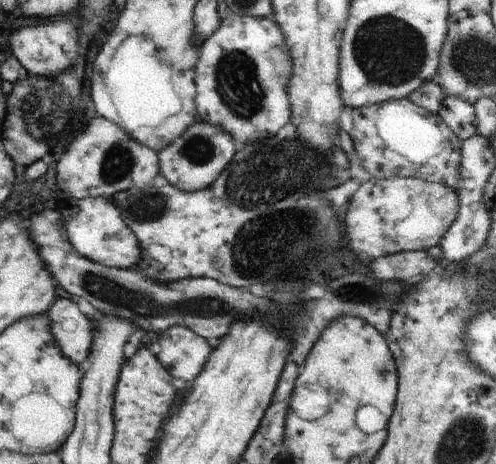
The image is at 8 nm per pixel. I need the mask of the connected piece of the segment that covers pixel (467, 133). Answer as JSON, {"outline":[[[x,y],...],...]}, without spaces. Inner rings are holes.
{"outline":[[[445,95],[437,114],[461,141],[477,134],[476,112],[474,106],[466,100],[458,96]]]}

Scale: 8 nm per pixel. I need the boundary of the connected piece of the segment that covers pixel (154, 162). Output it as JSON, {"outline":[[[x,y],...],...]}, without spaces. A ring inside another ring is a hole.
{"outline":[[[97,115],[86,122],[86,128],[78,132],[76,140],[70,142],[70,146],[62,154],[62,160],[57,162],[57,196],[65,201],[72,197],[83,199],[114,196],[122,190],[135,192],[159,184],[160,174],[159,158],[155,150],[128,136],[124,129],[116,126],[111,120]]]}

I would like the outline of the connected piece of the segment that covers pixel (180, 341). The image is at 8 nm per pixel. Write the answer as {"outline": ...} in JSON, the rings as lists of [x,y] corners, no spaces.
{"outline":[[[172,326],[161,332],[154,350],[158,362],[170,375],[192,382],[206,364],[213,348],[208,339],[192,332],[191,328]]]}

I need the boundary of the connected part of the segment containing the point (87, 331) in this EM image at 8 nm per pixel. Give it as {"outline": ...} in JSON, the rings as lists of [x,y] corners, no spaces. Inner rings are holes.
{"outline":[[[56,297],[47,316],[50,318],[50,332],[62,354],[78,365],[89,358],[94,326],[77,304],[68,298]]]}

